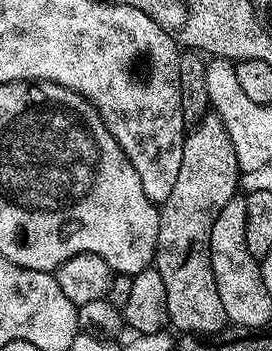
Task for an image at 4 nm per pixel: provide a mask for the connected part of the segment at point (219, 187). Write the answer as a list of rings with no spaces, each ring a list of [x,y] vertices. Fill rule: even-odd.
[[[209,111],[199,124],[186,134],[183,138],[183,154],[181,155],[181,171],[177,171],[177,184],[173,187],[173,192],[169,194],[169,199],[165,199],[159,210],[159,230],[157,231],[157,247],[155,248],[155,260],[153,268],[165,279],[165,293],[169,303],[169,315],[167,316],[172,330],[180,329],[178,332],[183,335],[219,335],[224,332],[223,328],[228,328],[229,322],[225,315],[225,306],[221,303],[221,295],[217,295],[217,279],[213,275],[213,263],[211,262],[211,248],[209,247],[209,235],[213,231],[213,219],[221,215],[221,207],[229,203],[237,195],[237,190],[241,185],[241,170],[237,163],[237,151],[233,151],[233,139],[229,139],[229,131],[225,131],[225,123],[213,111]]]

